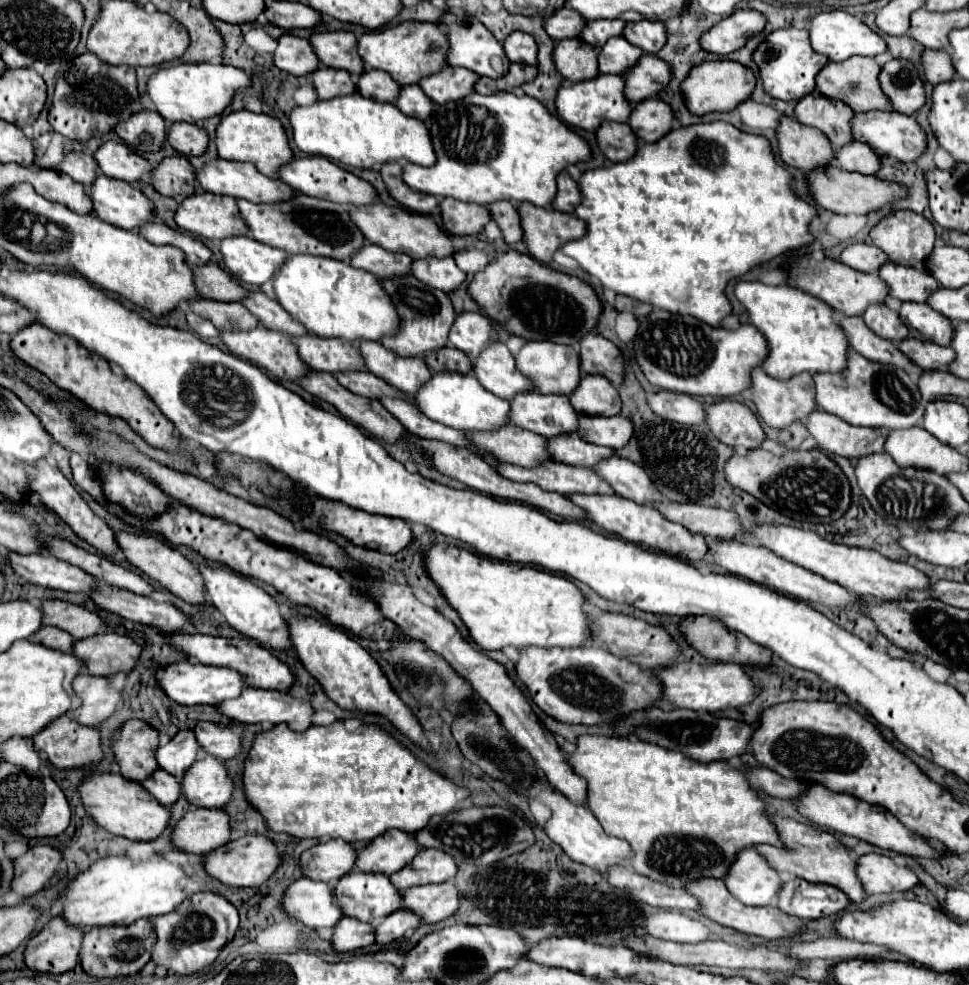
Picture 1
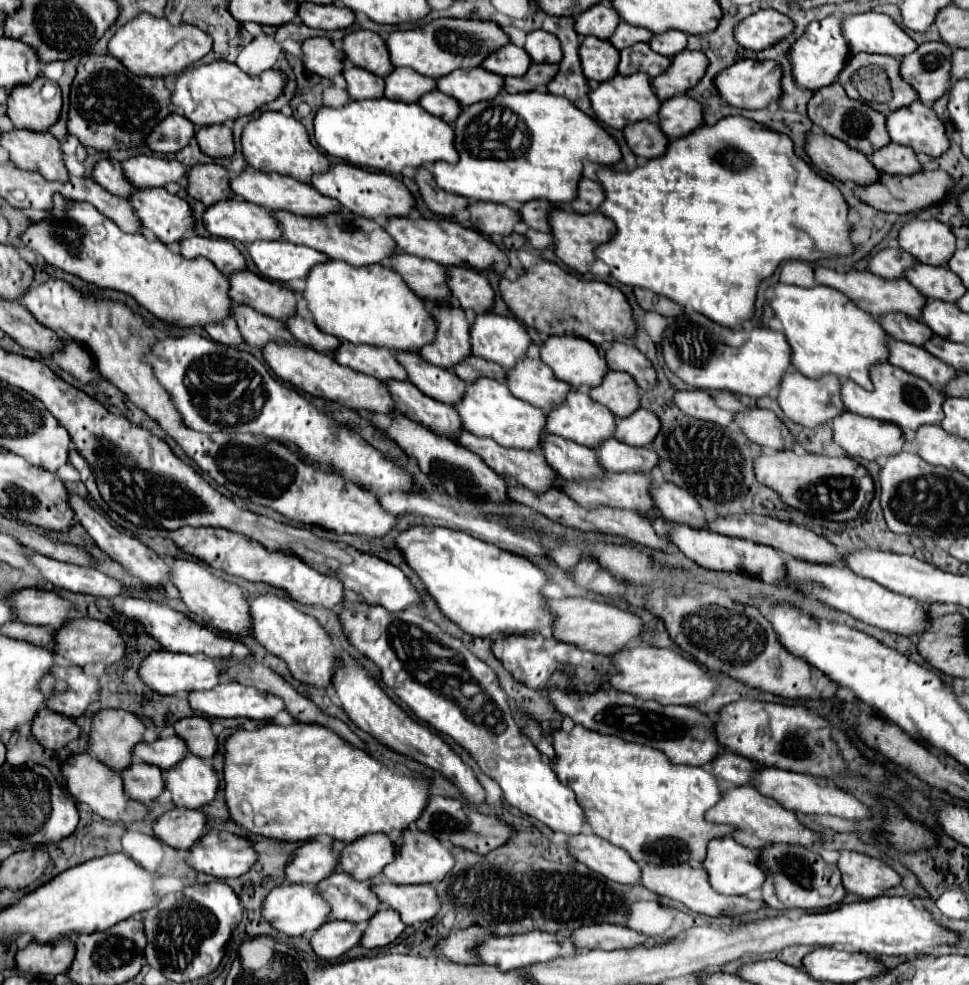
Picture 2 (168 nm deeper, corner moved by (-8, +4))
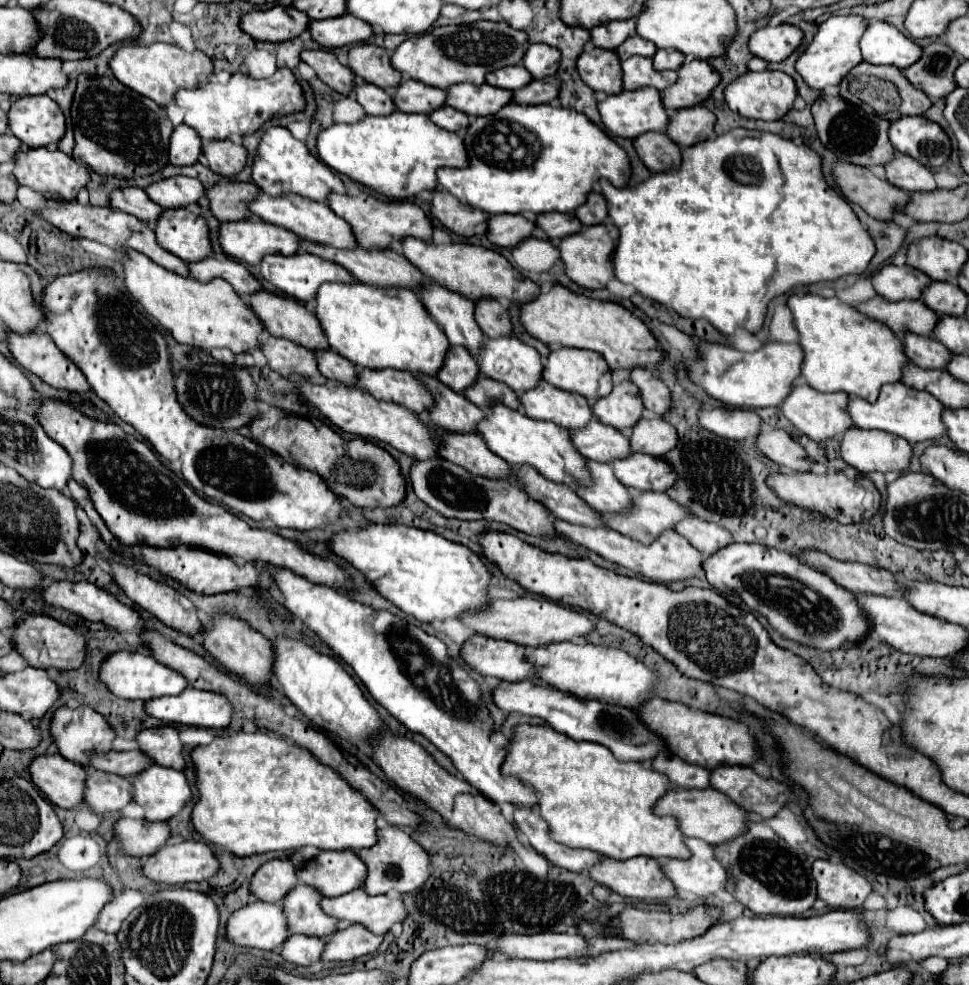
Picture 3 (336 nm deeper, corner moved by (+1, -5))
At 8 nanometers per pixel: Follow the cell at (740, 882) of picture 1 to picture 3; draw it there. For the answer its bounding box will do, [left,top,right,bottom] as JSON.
[663,839,729,897]

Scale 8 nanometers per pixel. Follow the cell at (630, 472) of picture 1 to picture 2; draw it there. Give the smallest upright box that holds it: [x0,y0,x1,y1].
[652,482,708,530]

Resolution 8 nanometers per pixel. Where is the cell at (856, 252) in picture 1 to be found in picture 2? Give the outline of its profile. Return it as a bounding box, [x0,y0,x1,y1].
[868,248,918,280]

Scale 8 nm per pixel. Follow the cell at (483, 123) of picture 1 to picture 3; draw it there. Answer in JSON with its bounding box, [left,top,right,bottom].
[437,103,629,215]

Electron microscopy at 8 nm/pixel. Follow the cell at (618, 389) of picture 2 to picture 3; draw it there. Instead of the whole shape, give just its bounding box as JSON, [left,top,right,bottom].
[591,381,643,431]

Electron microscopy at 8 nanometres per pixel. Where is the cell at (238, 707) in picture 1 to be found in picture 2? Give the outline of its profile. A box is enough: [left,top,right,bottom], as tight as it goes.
[188,682,284,720]

